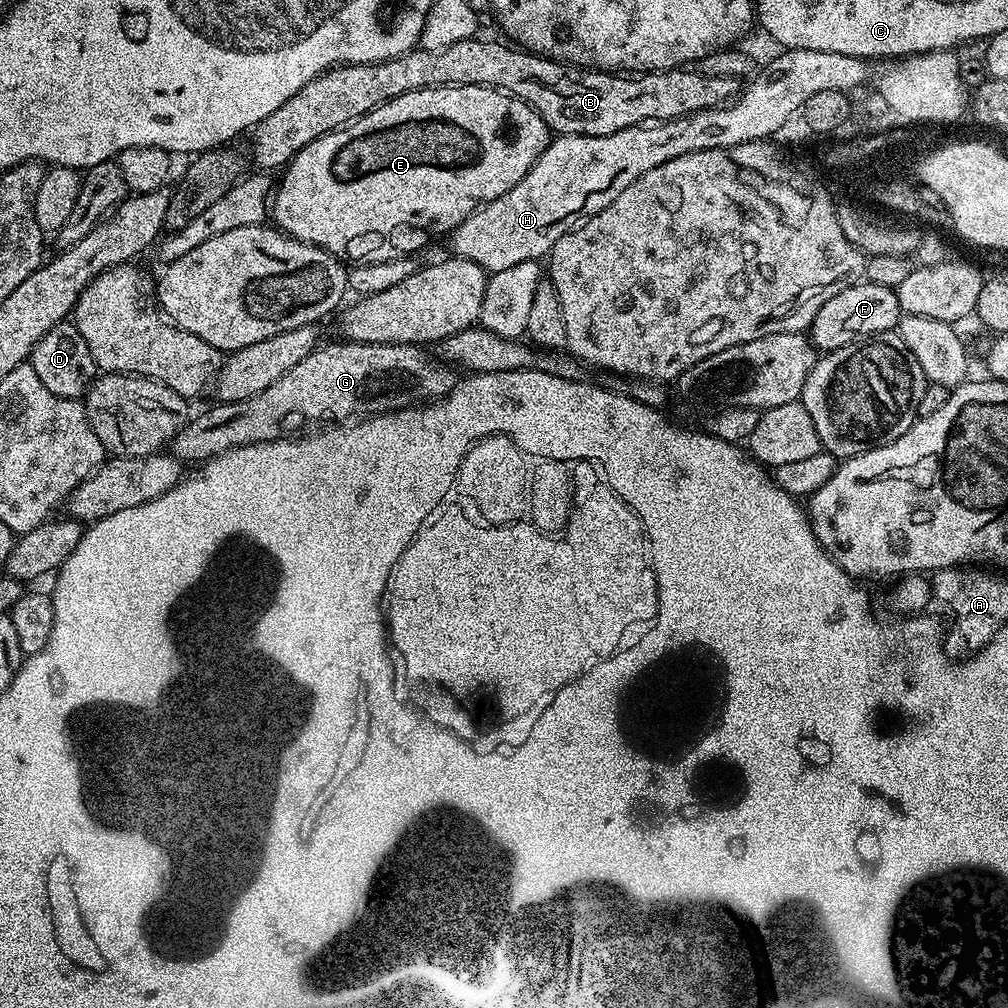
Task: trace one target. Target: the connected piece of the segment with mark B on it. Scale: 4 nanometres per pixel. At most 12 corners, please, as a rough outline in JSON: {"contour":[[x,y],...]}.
{"contour":[[463,40],[315,76],[257,123],[252,156],[297,152],[423,88],[523,100],[561,136],[727,105],[699,70],[613,74]]}

